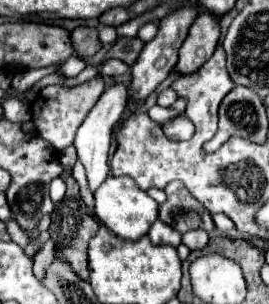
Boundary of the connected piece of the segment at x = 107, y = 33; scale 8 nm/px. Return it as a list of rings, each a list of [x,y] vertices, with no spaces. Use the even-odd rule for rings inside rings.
[[[98,27],[98,39],[102,45],[112,45],[118,39],[116,29],[114,27]]]

